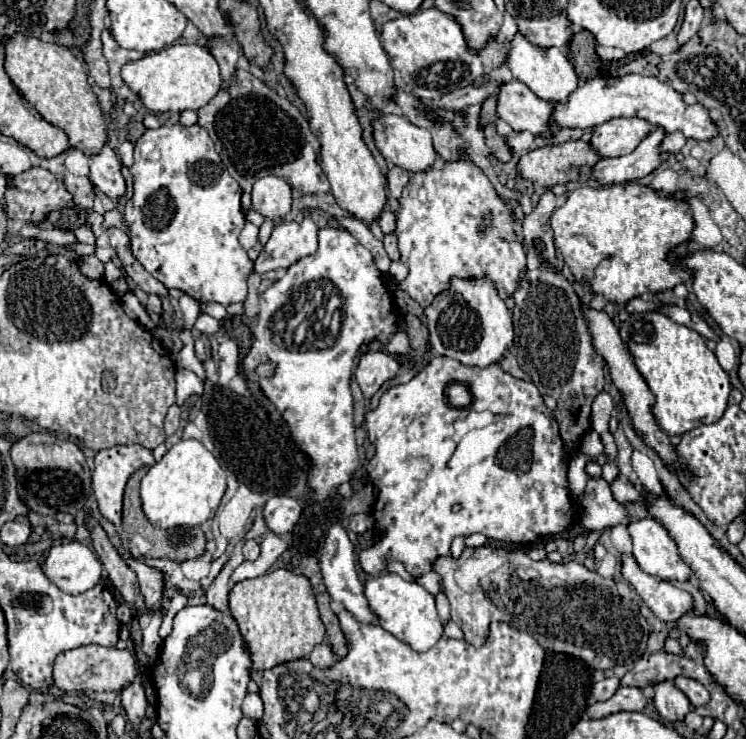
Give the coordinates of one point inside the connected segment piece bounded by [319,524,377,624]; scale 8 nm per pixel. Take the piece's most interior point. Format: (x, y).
(337, 562)

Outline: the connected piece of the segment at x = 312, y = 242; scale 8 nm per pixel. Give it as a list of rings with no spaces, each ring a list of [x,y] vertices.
[[[311,216],[295,222],[283,222],[273,228],[269,242],[263,246],[255,260],[255,272],[265,274],[269,270],[289,268],[297,260],[315,254],[317,250],[317,226]]]

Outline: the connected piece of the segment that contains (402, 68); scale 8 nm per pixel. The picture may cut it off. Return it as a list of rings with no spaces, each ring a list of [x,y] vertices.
[[[437,8],[419,10],[415,14],[407,14],[381,24],[381,40],[395,70],[397,88],[429,102],[447,92],[469,86],[475,78],[489,74],[507,58],[507,40],[491,40],[491,44],[487,44],[479,56],[467,52],[467,42],[463,40],[463,30],[459,24],[455,24],[451,16],[439,12]]]

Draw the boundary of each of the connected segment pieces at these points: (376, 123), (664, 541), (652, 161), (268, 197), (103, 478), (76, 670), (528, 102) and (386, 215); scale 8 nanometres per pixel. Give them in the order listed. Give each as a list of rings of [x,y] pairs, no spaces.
[[[379,114],[379,118],[373,120],[373,136],[375,136],[377,148],[381,150],[385,160],[399,166],[399,168],[403,168],[403,170],[427,172],[427,170],[431,170],[431,166],[433,166],[433,162],[437,158],[437,154],[433,150],[433,144],[431,144],[429,130],[415,126],[405,116]]]
[[[641,518],[629,522],[627,528],[633,540],[633,558],[643,572],[671,582],[685,582],[691,576],[691,568],[679,558],[677,544],[663,524],[653,518]]]
[[[655,128],[655,132],[647,134],[631,154],[619,158],[601,158],[593,166],[593,178],[599,184],[625,184],[645,178],[661,164],[657,146],[661,144],[663,134],[665,132],[661,128]]]
[[[263,176],[253,184],[251,206],[269,220],[285,218],[291,212],[291,186],[277,176]]]
[[[121,444],[121,446],[99,450],[95,454],[93,462],[95,462],[95,468],[93,468],[91,478],[93,478],[93,492],[99,502],[99,510],[107,520],[111,520],[115,524],[115,528],[121,528],[121,510],[123,510],[121,504],[123,504],[125,484],[135,470],[139,470],[141,466],[151,466],[155,462],[153,450],[149,450],[141,444]]]
[[[99,644],[79,646],[73,650],[65,650],[55,658],[53,664],[53,684],[63,692],[119,692],[123,684],[129,684],[137,678],[135,658],[129,650],[105,648]]]
[[[515,78],[497,88],[497,114],[517,132],[529,130],[535,136],[551,136],[557,130],[549,124],[551,112],[551,102],[535,96],[527,84]]]
[[[385,210],[381,216],[379,216],[379,226],[383,230],[383,234],[391,234],[395,232],[395,214],[391,210]]]

